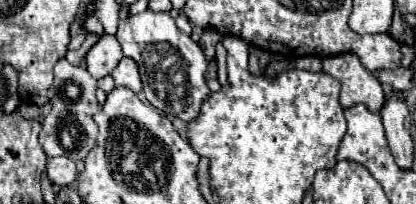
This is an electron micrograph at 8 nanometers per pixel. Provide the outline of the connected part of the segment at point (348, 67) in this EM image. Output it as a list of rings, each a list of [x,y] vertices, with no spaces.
[[[345,52],[339,56],[323,58],[323,72],[341,82],[341,106],[349,108],[353,104],[365,104],[371,112],[379,112],[385,94],[379,78],[363,68],[359,56]]]

